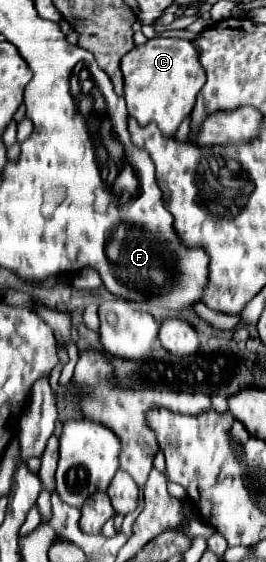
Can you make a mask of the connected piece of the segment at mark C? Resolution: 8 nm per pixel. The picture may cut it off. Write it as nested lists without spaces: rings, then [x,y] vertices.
[[[154,37],[144,45],[136,45],[122,59],[120,67],[124,73],[124,99],[130,117],[136,119],[138,125],[156,123],[166,137],[172,137],[180,123],[192,113],[196,95],[206,81],[206,73],[192,43],[176,37]]]

